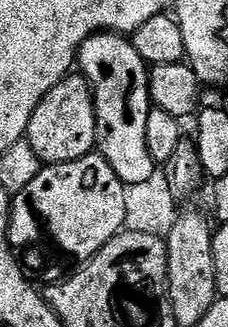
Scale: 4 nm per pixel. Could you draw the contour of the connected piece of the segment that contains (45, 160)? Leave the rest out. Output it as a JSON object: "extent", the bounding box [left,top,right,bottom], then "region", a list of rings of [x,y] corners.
{"extent":[26,75,96,165],"region":[[[83,75],[62,78],[44,96],[30,119],[26,140],[44,165],[82,159],[96,149],[96,108],[92,102],[92,86]]]}

